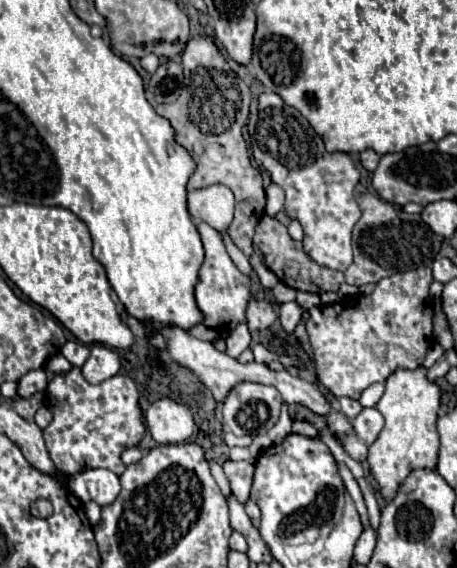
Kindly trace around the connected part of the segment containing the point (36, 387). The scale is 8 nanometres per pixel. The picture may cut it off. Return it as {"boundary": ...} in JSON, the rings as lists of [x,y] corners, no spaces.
{"boundary":[[[43,368],[31,370],[19,380],[19,396],[23,396],[23,398],[33,396],[35,392],[43,392],[45,388],[47,388],[47,376],[45,376]]]}

